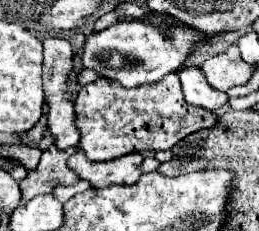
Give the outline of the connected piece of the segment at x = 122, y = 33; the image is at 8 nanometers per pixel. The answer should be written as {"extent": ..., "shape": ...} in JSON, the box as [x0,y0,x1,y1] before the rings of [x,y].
{"extent":[83,20,211,88],"shape":[[[123,20],[103,32],[93,32],[91,36],[87,36],[83,64],[87,68],[99,70],[99,74],[111,80],[121,82],[125,88],[135,88],[143,84],[153,84],[169,72],[177,72],[193,50],[199,52],[209,46],[211,38],[189,28],[187,24],[169,26],[165,30],[143,20]]]}

